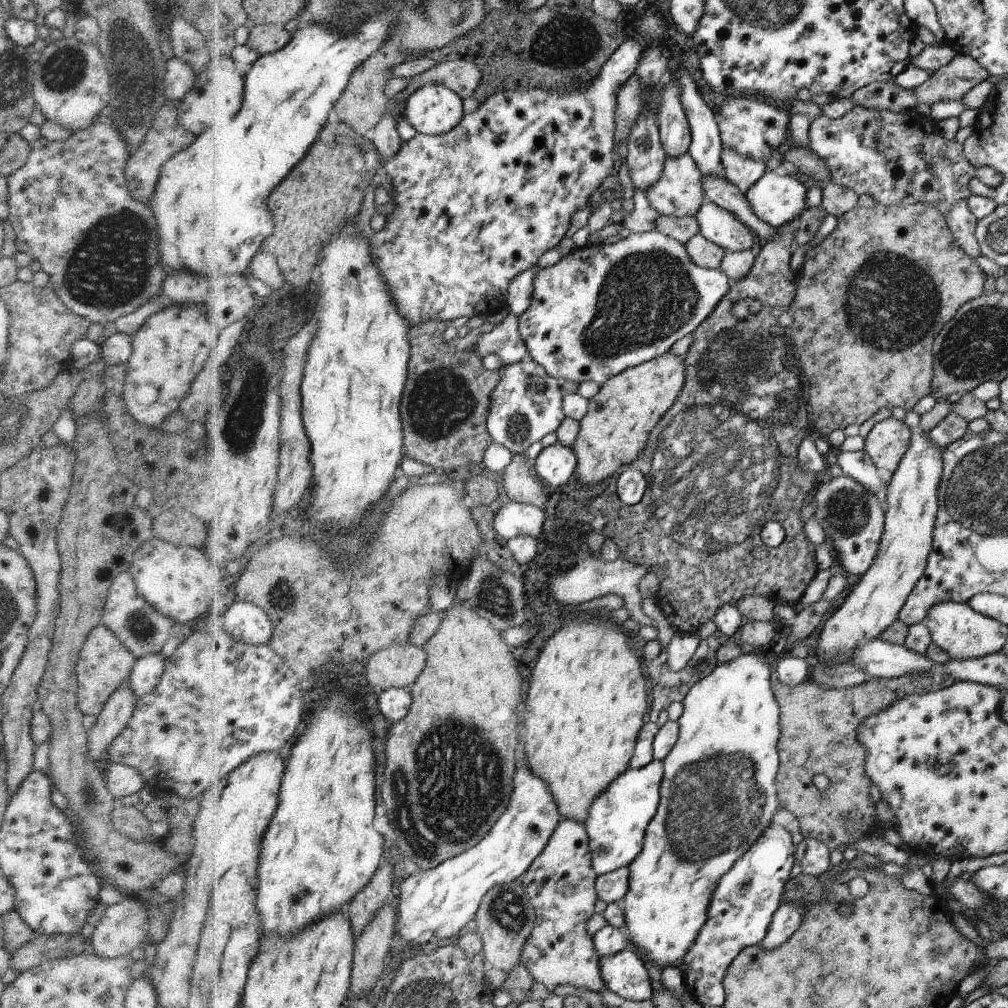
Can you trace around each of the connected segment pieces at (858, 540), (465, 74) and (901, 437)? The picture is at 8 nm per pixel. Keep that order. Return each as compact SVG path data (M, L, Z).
M850 475L833 476L829 482L819 481L814 496L816 522L830 538L833 548L846 574L863 575L874 562L881 538L884 536L885 512L882 511L882 496L874 494L866 486L853 479Z
M462 60L446 61L416 78L411 78L410 86L402 94L395 96L394 104L407 101L410 95L422 87L438 83L454 89L462 98L468 98L473 96L481 78L482 73L474 64Z
M889 417L876 423L870 430L863 450L868 453L877 468L894 472L912 442L912 428L904 421Z

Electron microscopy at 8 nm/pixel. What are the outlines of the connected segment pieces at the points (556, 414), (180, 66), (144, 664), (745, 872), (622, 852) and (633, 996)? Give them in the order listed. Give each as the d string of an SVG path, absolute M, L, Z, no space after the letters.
M528 353L520 362L503 365L498 372L501 378L492 392L489 431L494 440L512 454L524 454L546 434L556 432L564 420L560 382L545 367L534 362Z
M180 57L167 61L165 74L165 97L171 101L181 101L193 87L197 74L190 63Z
M160 653L144 655L136 660L128 680L137 700L150 694L160 684L165 664L166 660Z
M780 825L770 826L762 838L758 837L756 846L751 846L730 869L730 874L722 878L722 886L714 895L714 906L710 906L710 922L702 925L698 942L686 953L680 970L686 990L694 996L697 1003L722 1007L724 988L722 978L726 968L736 960L742 949L758 945L769 932L772 916L780 908L786 889L790 870L796 863L796 845L792 844L789 830Z
M653 758L642 768L630 767L595 799L584 825L589 835L593 867L599 876L629 866L641 853L645 830L660 804L662 782L664 782L664 762Z
M631 947L612 956L601 957L603 981L609 991L631 1001L651 998L651 978L643 960Z

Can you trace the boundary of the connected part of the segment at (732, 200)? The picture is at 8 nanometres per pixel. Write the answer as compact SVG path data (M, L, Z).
M706 177L704 178L705 203L714 203L725 207L726 210L737 214L747 227L750 227L763 242L771 241L779 232L771 224L760 220L755 215L751 204L748 202L745 194L742 194L736 185L733 185L728 179Z

